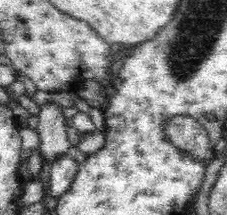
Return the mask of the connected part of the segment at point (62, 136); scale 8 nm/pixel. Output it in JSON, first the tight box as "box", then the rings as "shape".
{"box":[37,102,72,165],"shape":[[[53,102],[42,105],[38,116],[37,132],[40,138],[39,152],[48,165],[58,157],[72,153],[70,141],[66,134],[65,117],[62,107]]]}

